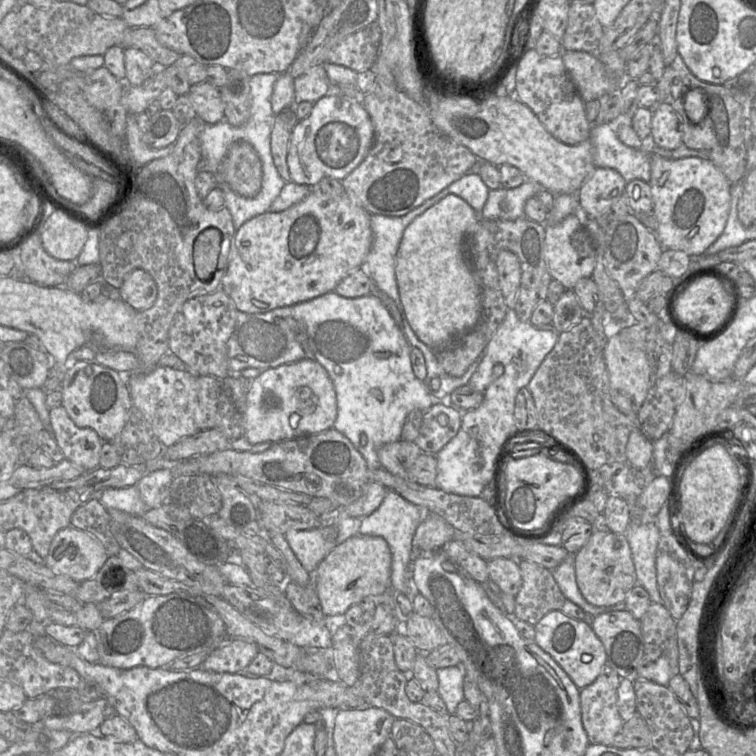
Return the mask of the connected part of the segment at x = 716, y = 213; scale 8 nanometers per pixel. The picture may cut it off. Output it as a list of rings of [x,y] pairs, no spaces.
[[[650,153],[650,170],[658,241],[664,249],[682,250],[691,257],[703,255],[725,229],[733,185],[709,159],[697,156],[669,159]]]

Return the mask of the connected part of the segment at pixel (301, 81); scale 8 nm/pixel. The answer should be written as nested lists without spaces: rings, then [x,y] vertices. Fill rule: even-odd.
[[[324,65],[310,68],[307,72],[294,79],[293,107],[303,101],[315,103],[330,94],[332,85],[328,79]]]

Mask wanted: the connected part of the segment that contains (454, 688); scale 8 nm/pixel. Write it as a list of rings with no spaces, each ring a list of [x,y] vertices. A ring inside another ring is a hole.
[[[462,664],[437,670],[438,693],[446,704],[449,714],[455,713],[464,700],[464,678],[466,675]]]

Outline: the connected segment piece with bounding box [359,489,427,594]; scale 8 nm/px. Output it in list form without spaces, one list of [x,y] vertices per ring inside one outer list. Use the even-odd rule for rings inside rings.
[[[388,489],[380,506],[370,515],[361,518],[359,534],[382,537],[390,547],[392,554],[390,589],[394,593],[408,594],[405,572],[411,559],[413,538],[425,517],[425,512],[427,511],[409,502],[396,491]]]

